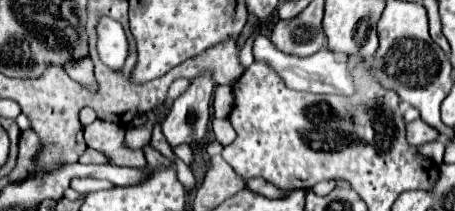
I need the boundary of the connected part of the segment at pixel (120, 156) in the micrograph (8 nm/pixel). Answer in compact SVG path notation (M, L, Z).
M108 122L108 125L91 124L84 128L84 137L87 146L105 153L110 163L118 166L142 168L147 161L142 149L132 150L124 145L125 127Z

